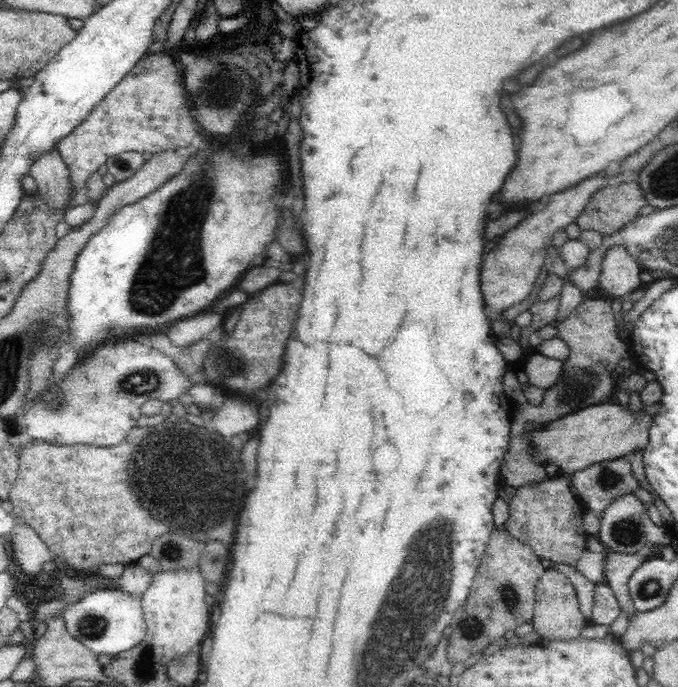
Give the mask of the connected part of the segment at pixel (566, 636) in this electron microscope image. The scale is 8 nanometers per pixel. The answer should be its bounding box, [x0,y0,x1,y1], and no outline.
[533,568,587,640]

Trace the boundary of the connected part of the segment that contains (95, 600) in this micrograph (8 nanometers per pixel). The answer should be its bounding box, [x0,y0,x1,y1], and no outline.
[63,589,147,659]

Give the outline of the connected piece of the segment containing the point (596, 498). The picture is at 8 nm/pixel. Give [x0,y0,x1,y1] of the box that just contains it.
[571,458,640,520]

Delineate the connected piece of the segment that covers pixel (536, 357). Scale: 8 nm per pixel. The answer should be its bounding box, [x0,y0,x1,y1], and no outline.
[521,351,563,391]

